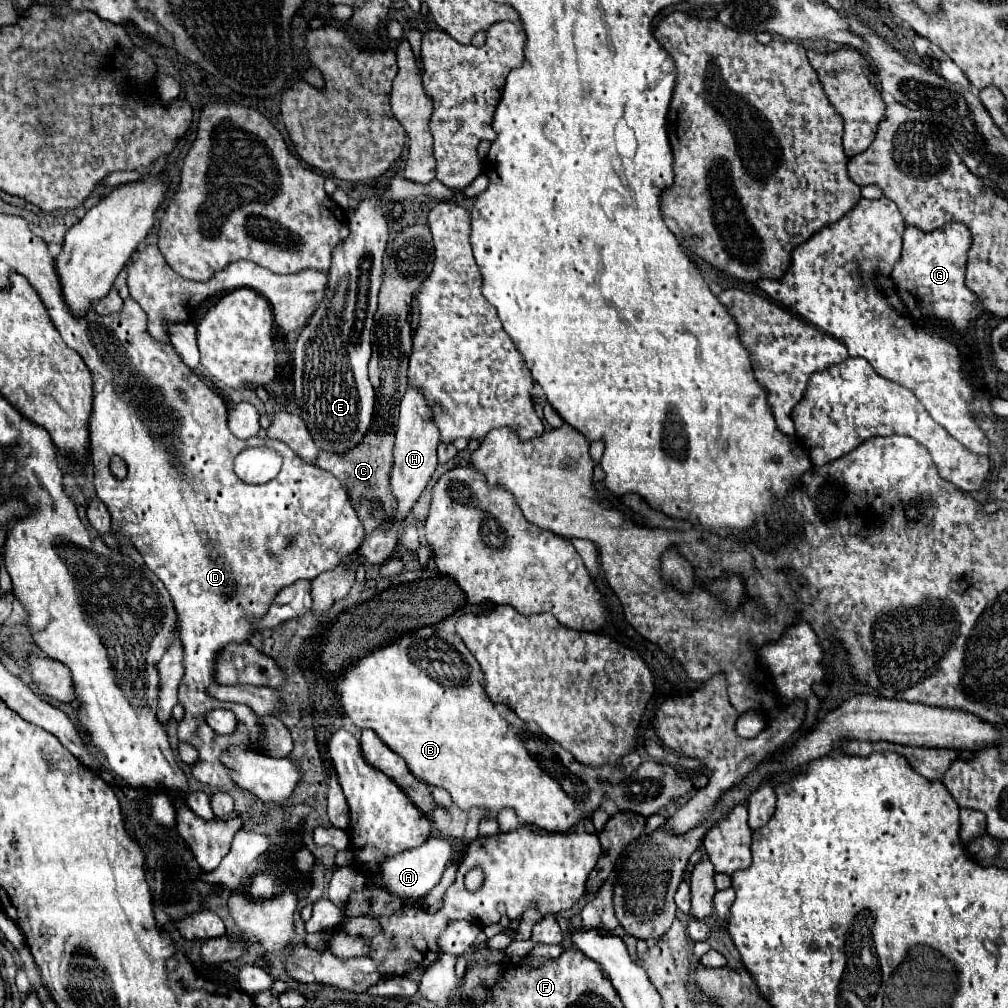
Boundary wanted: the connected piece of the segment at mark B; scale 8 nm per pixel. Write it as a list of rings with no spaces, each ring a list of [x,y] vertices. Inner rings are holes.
[[[436,626],[414,630],[384,650],[370,654],[360,666],[352,666],[338,684],[338,692],[342,694],[342,708],[352,722],[358,728],[372,728],[390,750],[406,760],[408,770],[418,780],[432,788],[444,788],[460,810],[468,812],[474,806],[484,810],[492,820],[510,808],[522,824],[534,824],[554,834],[570,832],[602,806],[606,798],[604,784],[620,784],[640,766],[636,752],[628,754],[628,758],[620,758],[626,770],[618,770],[618,766],[602,766],[602,770],[598,770],[576,762],[568,750],[544,736],[536,724],[526,724],[506,704],[494,704],[484,690],[482,668],[464,640]]]

